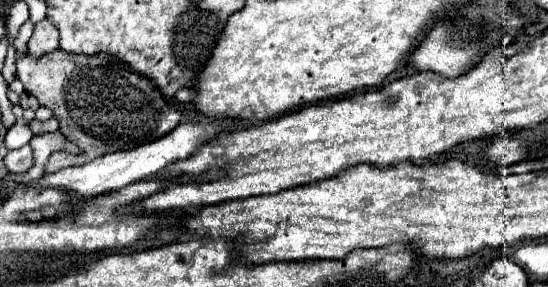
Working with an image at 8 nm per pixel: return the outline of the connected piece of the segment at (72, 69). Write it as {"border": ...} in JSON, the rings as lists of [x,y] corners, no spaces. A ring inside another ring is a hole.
{"border":[[[57,49],[43,57],[23,55],[17,59],[17,77],[21,79],[29,95],[37,97],[43,107],[55,113],[61,123],[61,133],[83,151],[81,155],[69,155],[69,159],[49,159],[45,163],[47,173],[73,165],[85,165],[101,155],[133,149],[141,143],[151,143],[153,139],[165,135],[165,131],[173,131],[173,127],[177,127],[181,119],[181,111],[177,107],[169,107],[167,99],[161,95],[161,91],[155,89],[151,79],[131,71],[125,63],[109,55],[71,55],[63,49]]]}

